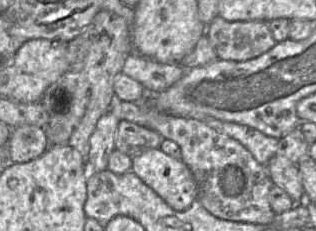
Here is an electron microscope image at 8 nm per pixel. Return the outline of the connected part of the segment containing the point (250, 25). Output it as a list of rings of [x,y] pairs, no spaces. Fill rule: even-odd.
[[[217,16],[206,35],[221,60],[246,61],[270,50],[277,42],[267,21],[228,21]]]

